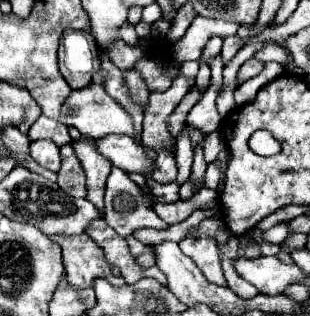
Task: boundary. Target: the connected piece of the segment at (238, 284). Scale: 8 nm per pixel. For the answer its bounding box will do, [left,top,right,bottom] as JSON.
[222,258,258,298]

